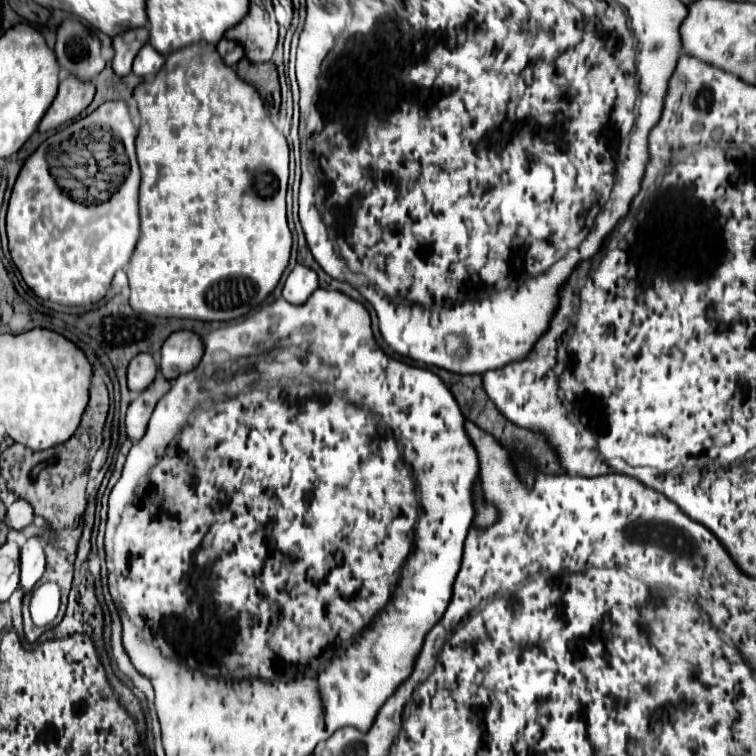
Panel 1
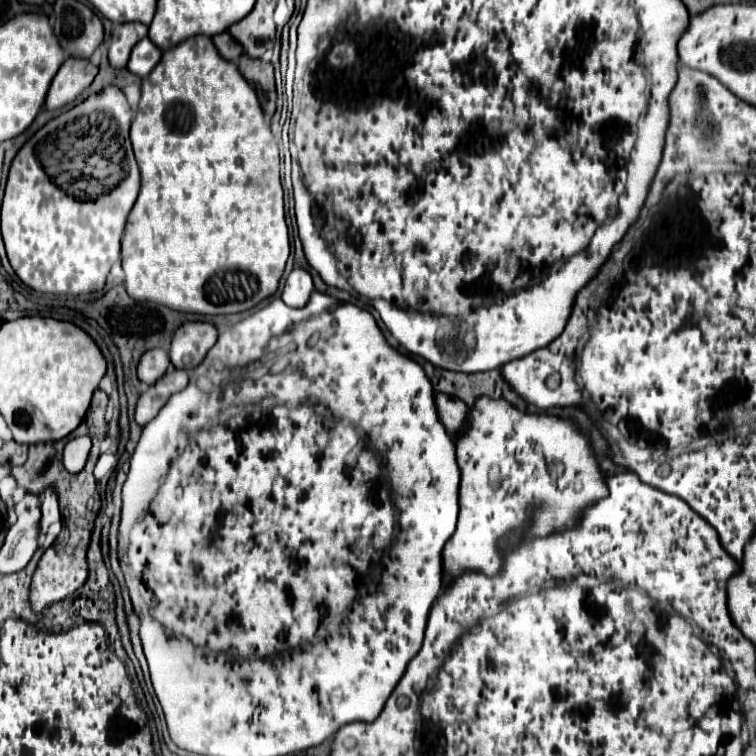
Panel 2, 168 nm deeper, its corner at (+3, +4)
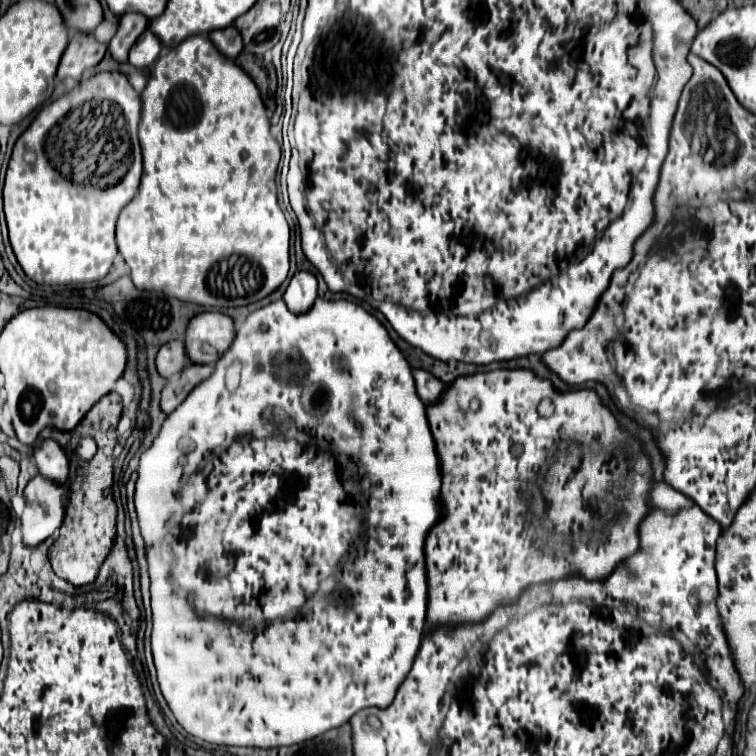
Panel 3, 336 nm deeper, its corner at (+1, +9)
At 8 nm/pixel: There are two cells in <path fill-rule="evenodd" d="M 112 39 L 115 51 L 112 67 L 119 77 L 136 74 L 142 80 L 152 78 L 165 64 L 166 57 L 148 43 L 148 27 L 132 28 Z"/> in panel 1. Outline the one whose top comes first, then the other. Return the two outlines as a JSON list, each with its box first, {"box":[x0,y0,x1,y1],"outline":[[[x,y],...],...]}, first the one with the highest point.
[{"box":[112,27,148,77],"outline":[[[148,27],[132,28],[114,36],[112,45],[115,58],[112,61],[113,71],[119,77],[132,74],[132,62],[141,48],[148,44]]]},{"box":[132,43,166,80],"outline":[[[149,43],[141,48],[132,62],[132,74],[136,74],[142,80],[152,78],[164,66],[166,57],[156,52]]]}]

